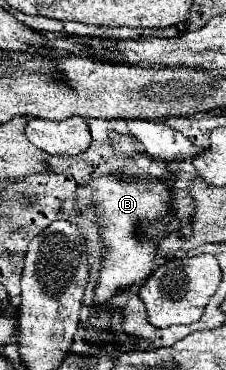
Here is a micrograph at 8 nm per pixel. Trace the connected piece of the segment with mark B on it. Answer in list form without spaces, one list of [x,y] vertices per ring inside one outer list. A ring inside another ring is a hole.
[[[99,177],[87,187],[77,191],[77,211],[85,211],[89,205],[95,207],[95,221],[103,227],[101,241],[105,247],[101,271],[99,271],[99,285],[95,289],[95,301],[107,303],[111,295],[119,289],[119,283],[135,283],[147,279],[153,271],[153,257],[157,247],[153,243],[141,243],[135,237],[135,225],[141,221],[155,221],[155,219],[169,219],[169,229],[177,229],[179,221],[167,215],[167,185],[165,183],[151,183],[151,181],[123,181],[117,177]]]

